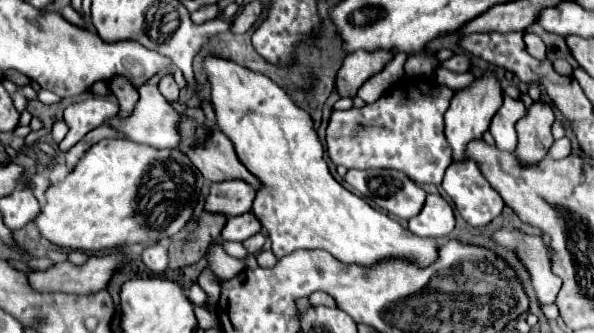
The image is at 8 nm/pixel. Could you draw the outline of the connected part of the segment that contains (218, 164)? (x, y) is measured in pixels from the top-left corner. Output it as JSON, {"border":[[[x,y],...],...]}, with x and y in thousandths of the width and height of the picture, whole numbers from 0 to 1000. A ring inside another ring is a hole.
{"border":[[[313,357],[313,363],[306,363],[303,393],[310,399],[310,423],[303,423],[303,447],[323,477],[323,489],[333,502],[333,514],[347,538],[354,538],[354,544],[407,538],[428,574],[434,574],[441,562],[441,550],[404,489],[404,477],[394,453],[394,435],[384,423],[384,411],[377,411],[377,399],[360,387],[354,417],[343,435],[330,441],[327,435],[330,369],[323,357]]]}

